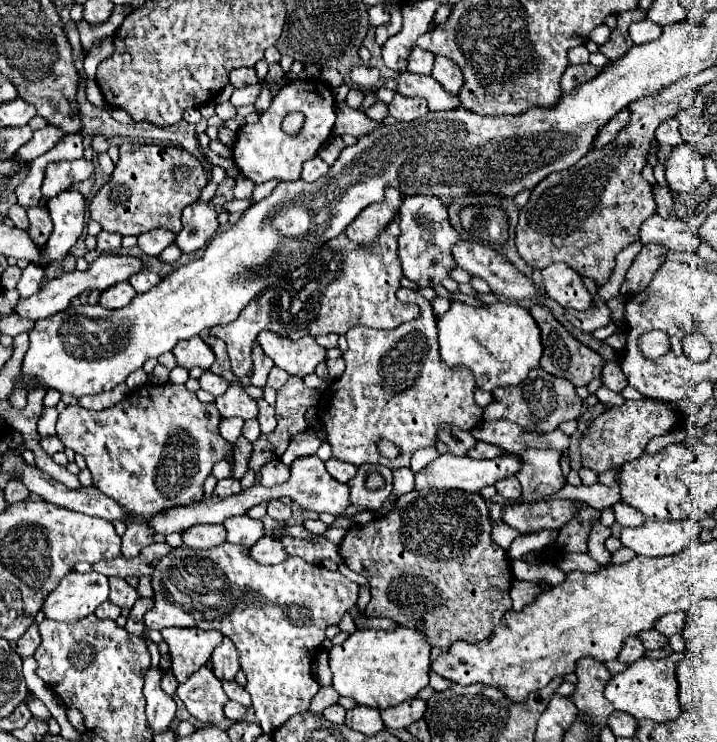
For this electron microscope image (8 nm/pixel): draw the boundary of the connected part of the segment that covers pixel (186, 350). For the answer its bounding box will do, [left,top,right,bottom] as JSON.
[172,337,214,369]

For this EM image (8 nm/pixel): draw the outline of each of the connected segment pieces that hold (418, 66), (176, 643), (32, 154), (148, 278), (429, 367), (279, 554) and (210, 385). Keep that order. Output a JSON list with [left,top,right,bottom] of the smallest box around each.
[[408,45,434,75],[162,629,222,683],[18,125,64,161],[128,269,162,293],[316,289,484,469],[250,535,288,565],[200,371,228,397]]

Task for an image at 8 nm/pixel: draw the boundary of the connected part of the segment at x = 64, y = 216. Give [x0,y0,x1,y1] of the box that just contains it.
[34,191,86,267]

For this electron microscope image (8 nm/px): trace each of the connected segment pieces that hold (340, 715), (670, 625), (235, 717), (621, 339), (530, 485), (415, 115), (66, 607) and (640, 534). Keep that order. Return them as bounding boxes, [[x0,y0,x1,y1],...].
[[322,705,344,723],[654,613,686,637],[224,701,246,721],[604,331,626,351],[514,449,566,501],[388,93,428,121],[44,571,108,623],[622,521,698,557]]

